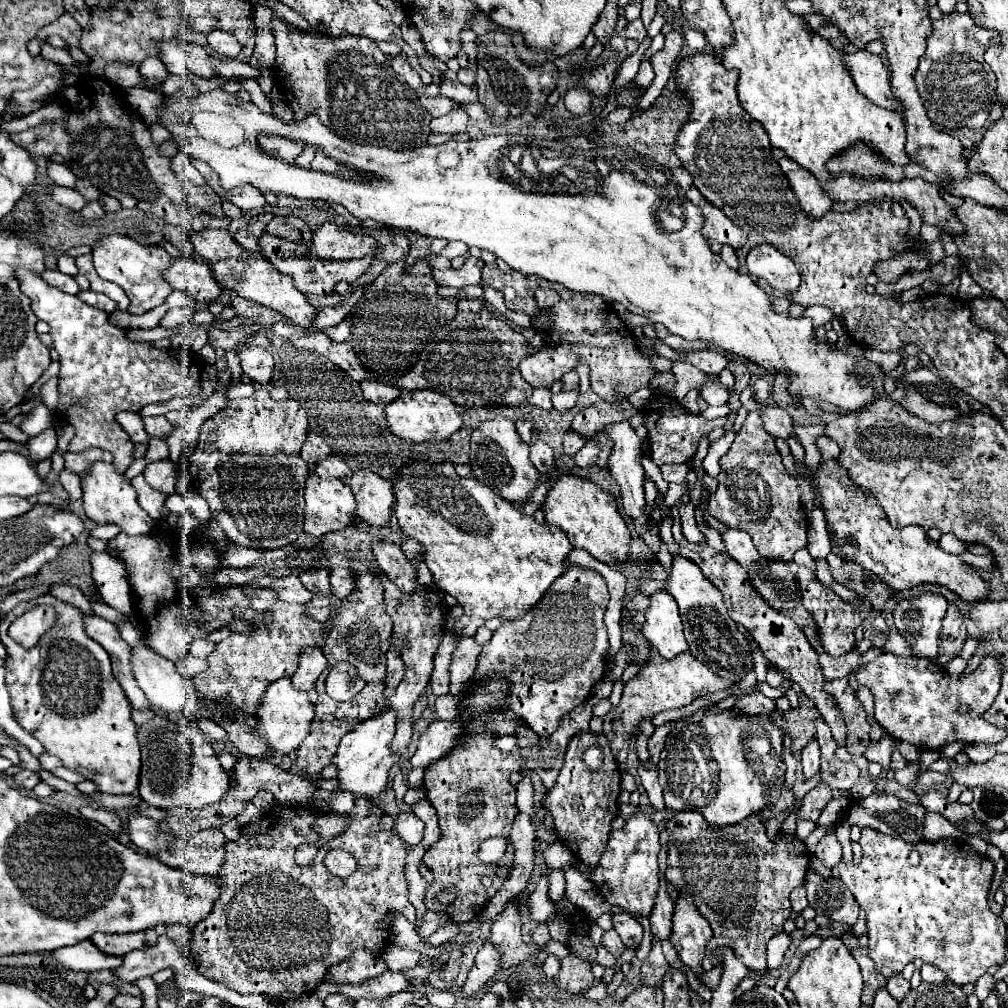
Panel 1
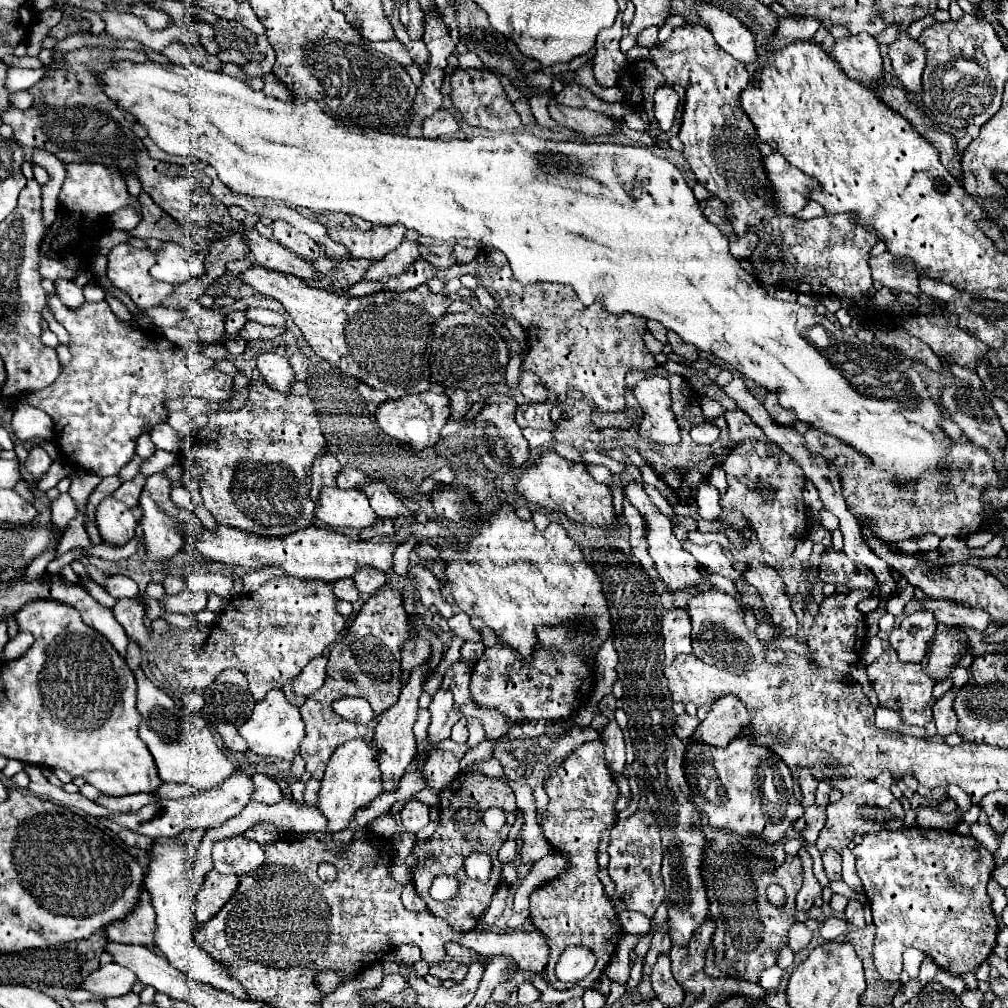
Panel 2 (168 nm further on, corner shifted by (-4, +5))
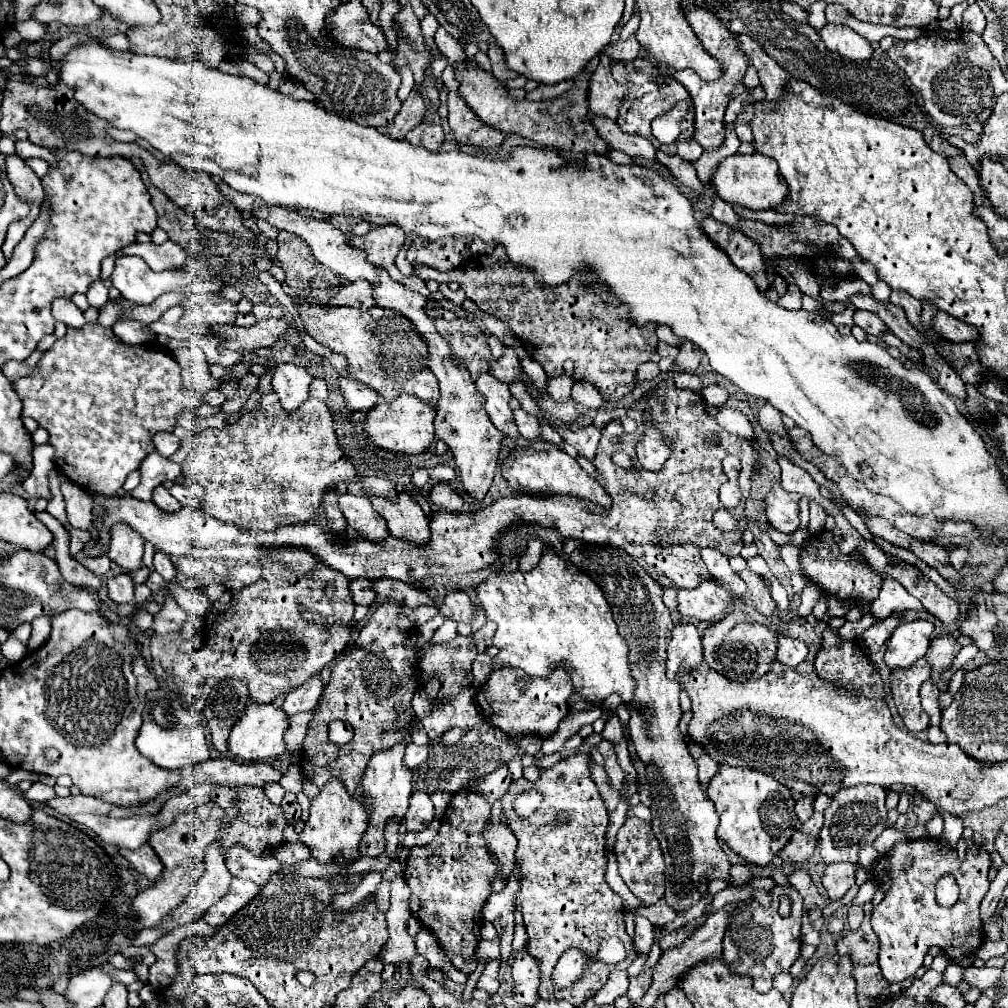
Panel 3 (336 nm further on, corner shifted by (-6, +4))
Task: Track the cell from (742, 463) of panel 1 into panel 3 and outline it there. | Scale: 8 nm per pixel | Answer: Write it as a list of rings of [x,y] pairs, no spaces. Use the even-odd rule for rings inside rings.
[[[781,481],[771,483],[771,493],[765,497],[765,517],[777,531],[791,533],[799,527],[799,493],[787,493]]]

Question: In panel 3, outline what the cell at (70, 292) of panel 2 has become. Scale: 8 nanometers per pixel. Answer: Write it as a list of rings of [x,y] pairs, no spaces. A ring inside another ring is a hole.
[[[53,299],[53,317],[55,321],[61,321],[69,327],[83,327],[85,325],[85,317],[81,313],[81,309],[71,301],[71,299]]]

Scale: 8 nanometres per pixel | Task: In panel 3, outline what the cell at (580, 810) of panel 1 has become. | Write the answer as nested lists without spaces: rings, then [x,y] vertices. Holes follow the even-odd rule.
[[[579,751],[553,767],[541,769],[539,781],[531,783],[531,789],[543,795],[543,803],[527,819],[513,811],[513,793],[505,793],[501,799],[507,825],[513,829],[515,837],[521,839],[515,853],[521,863],[521,891],[517,893],[517,905],[521,905],[529,937],[527,949],[541,969],[539,997],[565,999],[573,1007],[579,1007],[585,999],[593,997],[605,985],[613,969],[627,969],[635,959],[633,941],[625,933],[623,901],[605,881],[605,829],[609,817],[597,785],[591,779],[589,765],[591,753]],[[609,937],[621,939],[627,949],[627,957],[621,963],[607,965],[603,961],[593,961],[575,985],[553,989],[553,965],[567,947],[581,947],[587,955],[595,957],[601,941]]]

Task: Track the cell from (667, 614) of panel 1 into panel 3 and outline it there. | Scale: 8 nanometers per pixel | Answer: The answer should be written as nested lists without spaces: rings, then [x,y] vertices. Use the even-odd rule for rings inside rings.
[[[677,623],[673,627],[673,637],[667,647],[667,677],[675,679],[679,669],[693,669],[701,659],[701,635],[693,623]]]

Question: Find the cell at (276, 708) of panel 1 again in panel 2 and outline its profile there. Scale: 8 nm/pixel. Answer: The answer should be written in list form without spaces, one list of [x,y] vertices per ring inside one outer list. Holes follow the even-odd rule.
[[[271,690],[265,700],[257,702],[251,718],[239,728],[239,734],[245,738],[249,750],[257,756],[273,756],[281,760],[293,760],[299,754],[301,738],[305,736],[305,726],[299,714],[299,708],[287,702],[281,690]]]

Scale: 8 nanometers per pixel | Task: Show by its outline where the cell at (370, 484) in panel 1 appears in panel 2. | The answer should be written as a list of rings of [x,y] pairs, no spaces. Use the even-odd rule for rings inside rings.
[[[371,482],[363,486],[363,492],[369,498],[369,504],[379,518],[395,520],[399,516],[413,516],[413,512],[383,482]]]

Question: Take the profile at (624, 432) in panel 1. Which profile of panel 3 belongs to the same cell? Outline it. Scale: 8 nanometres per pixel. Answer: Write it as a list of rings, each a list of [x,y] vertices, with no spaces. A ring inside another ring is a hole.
[[[703,581],[697,589],[689,591],[689,589],[679,589],[677,591],[677,603],[679,603],[679,613],[689,619],[689,617],[695,617],[695,619],[703,619],[703,621],[709,621],[709,619],[717,619],[725,613],[725,609],[729,607],[733,595],[715,585],[713,581]]]

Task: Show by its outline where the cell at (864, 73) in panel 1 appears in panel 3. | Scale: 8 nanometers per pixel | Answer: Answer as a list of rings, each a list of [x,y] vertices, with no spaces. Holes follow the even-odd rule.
[[[825,25],[817,33],[821,35],[821,39],[829,47],[829,51],[839,53],[841,57],[845,57],[849,61],[865,61],[865,59],[871,59],[871,55],[873,55],[871,43],[865,37],[861,37],[859,33],[855,33],[851,27]]]

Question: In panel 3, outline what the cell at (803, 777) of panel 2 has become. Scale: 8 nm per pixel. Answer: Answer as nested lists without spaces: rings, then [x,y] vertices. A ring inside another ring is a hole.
[[[799,795],[795,803],[795,813],[801,823],[805,823],[813,815],[813,801],[815,801],[815,795]]]

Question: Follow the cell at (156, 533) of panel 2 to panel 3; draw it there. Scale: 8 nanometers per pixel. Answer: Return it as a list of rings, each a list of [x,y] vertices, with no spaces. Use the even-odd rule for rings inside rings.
[[[155,549],[155,555],[153,555],[153,565],[155,565],[155,571],[165,579],[165,581],[171,581],[177,573],[173,561],[169,555],[161,555],[161,551]]]

